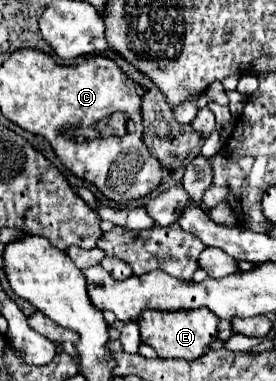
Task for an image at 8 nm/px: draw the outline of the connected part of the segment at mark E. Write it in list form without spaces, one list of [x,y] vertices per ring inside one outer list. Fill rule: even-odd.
[[[206,308],[188,310],[188,312],[154,312],[144,310],[138,316],[142,342],[152,346],[160,358],[182,358],[182,360],[198,360],[208,352],[208,346],[218,336],[220,318]]]

